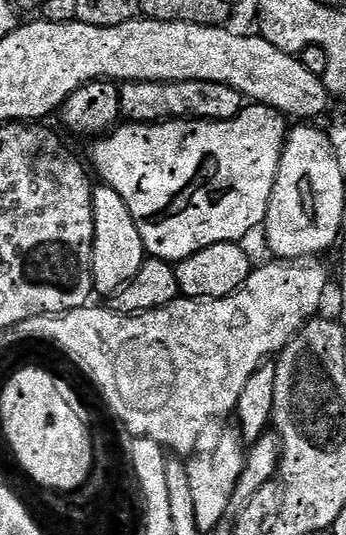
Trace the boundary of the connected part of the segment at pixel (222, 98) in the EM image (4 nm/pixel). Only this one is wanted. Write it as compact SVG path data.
M126 82L120 88L120 112L130 122L161 122L175 118L193 118L199 122L230 120L244 107L244 97L226 84L212 82Z

